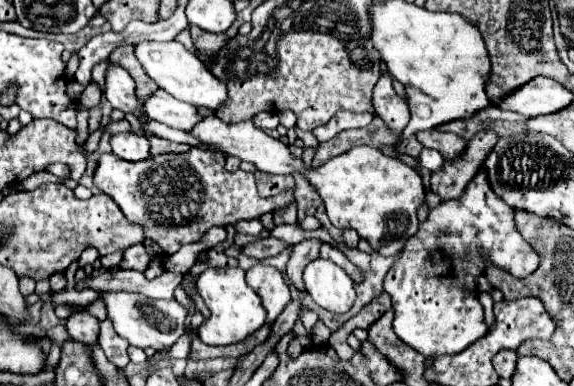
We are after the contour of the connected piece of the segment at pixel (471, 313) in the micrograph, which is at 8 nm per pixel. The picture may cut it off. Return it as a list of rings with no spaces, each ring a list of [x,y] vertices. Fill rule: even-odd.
[[[481,170],[459,198],[429,210],[427,220],[419,224],[417,234],[407,240],[407,248],[387,272],[383,288],[393,300],[395,334],[425,358],[463,352],[483,338],[489,328],[477,294],[477,278],[487,264],[501,266],[515,278],[527,278],[539,268],[539,254],[517,232],[513,210],[491,192]],[[433,252],[441,254],[441,266],[439,260],[431,260]]]

